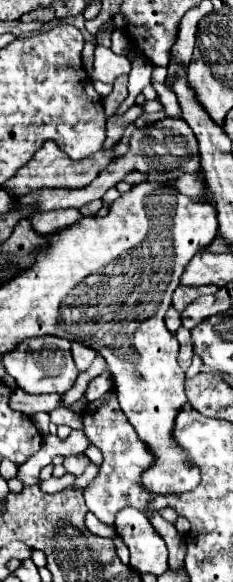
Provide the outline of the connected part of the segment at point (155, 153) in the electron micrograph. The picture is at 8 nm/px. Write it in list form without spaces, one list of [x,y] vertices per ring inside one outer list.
[[[181,117],[157,119],[155,123],[151,123],[143,129],[135,129],[131,135],[131,141],[129,141],[129,151],[123,157],[115,157],[101,171],[101,175],[97,175],[97,179],[89,187],[83,187],[81,191],[35,191],[33,195],[25,195],[25,199],[17,199],[17,201],[19,203],[37,203],[35,213],[43,213],[43,211],[51,211],[51,209],[67,209],[67,207],[81,209],[83,205],[91,203],[93,199],[101,199],[107,189],[115,187],[127,173],[133,173],[133,171],[141,171],[147,175],[171,173],[171,171],[181,175],[181,173],[201,171],[197,139],[195,139],[193,131],[189,129],[189,125]]]

